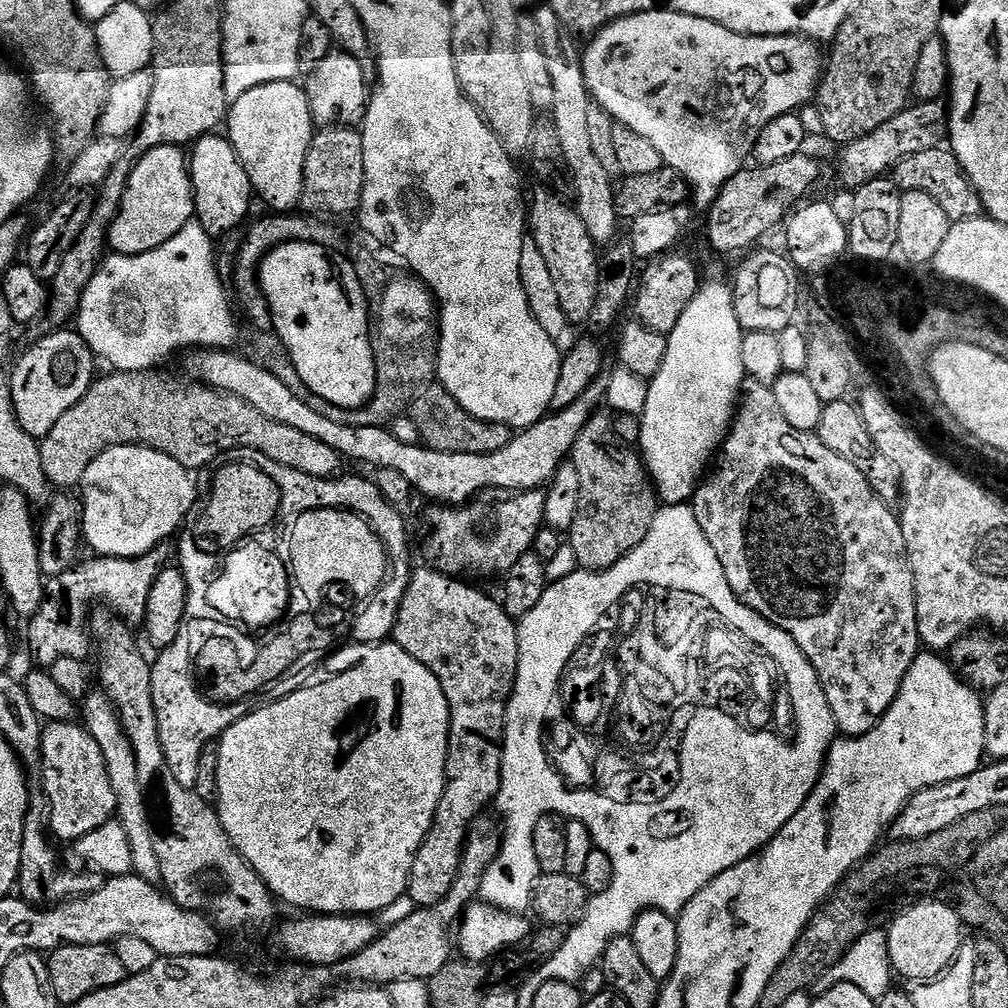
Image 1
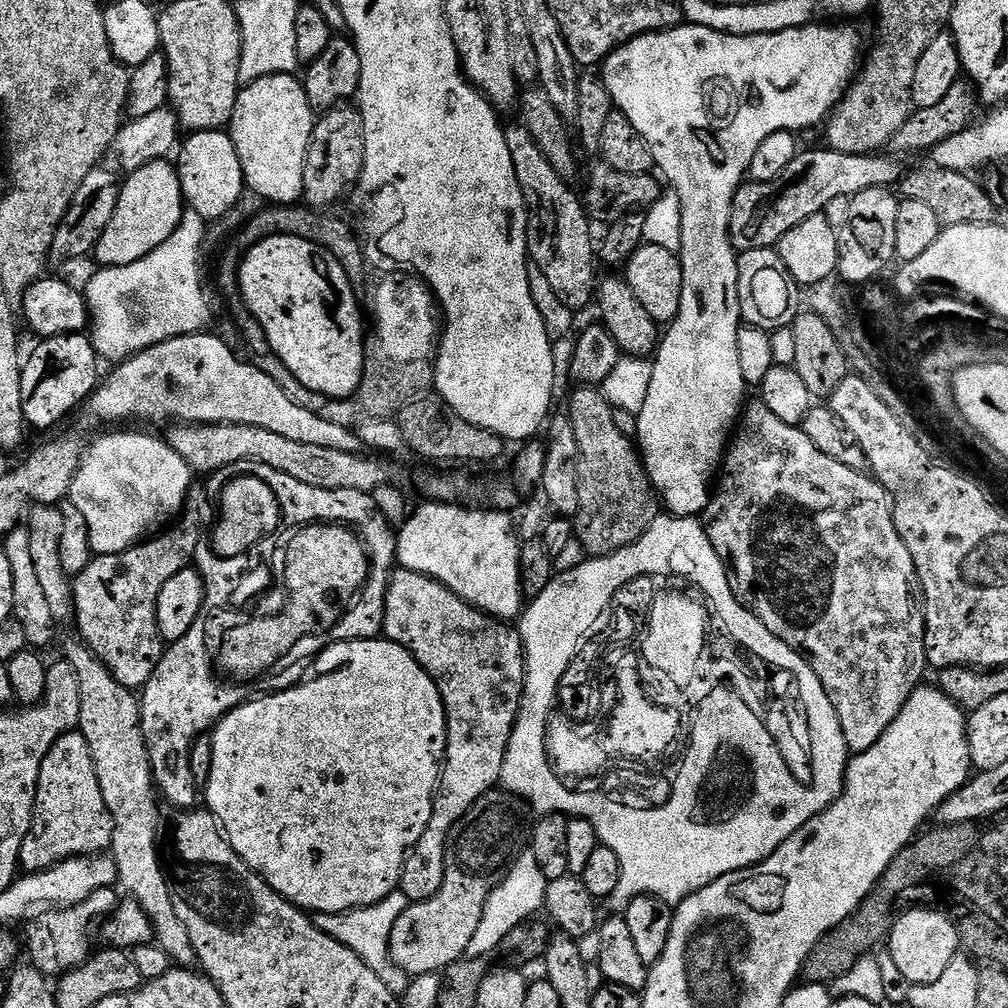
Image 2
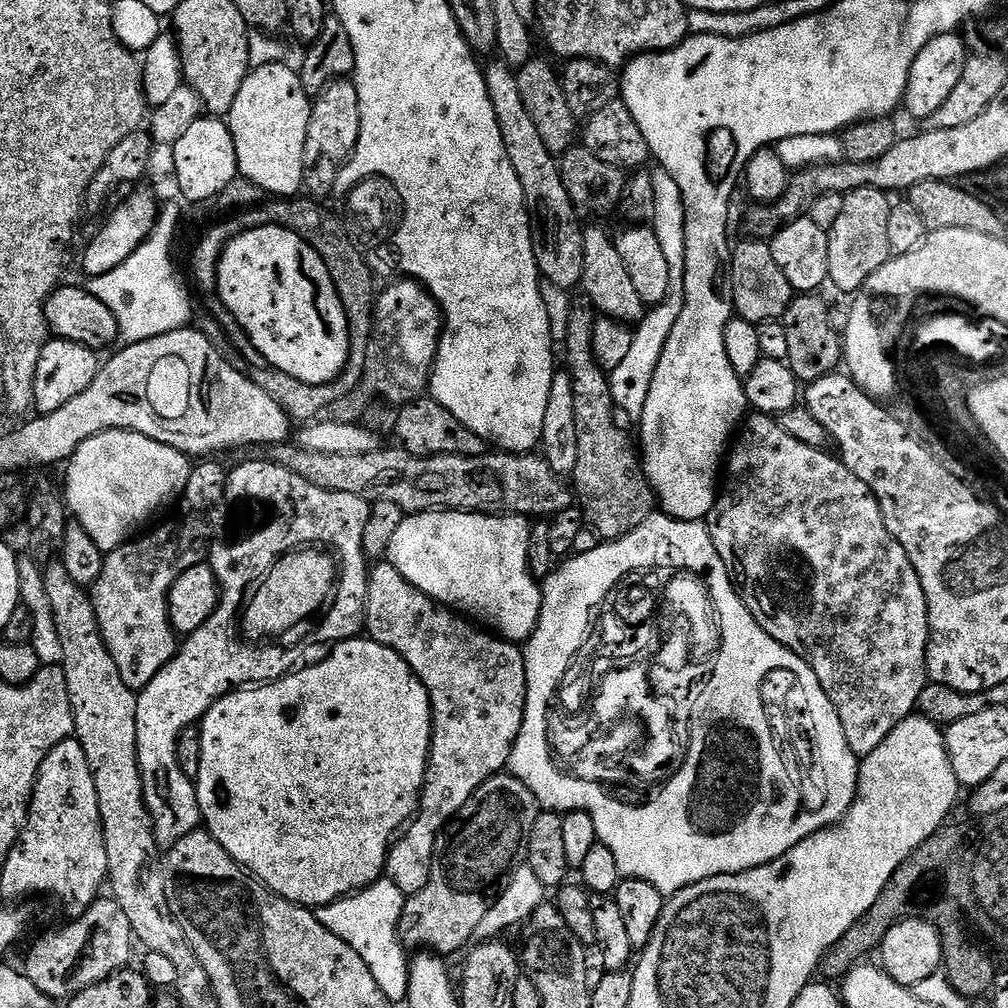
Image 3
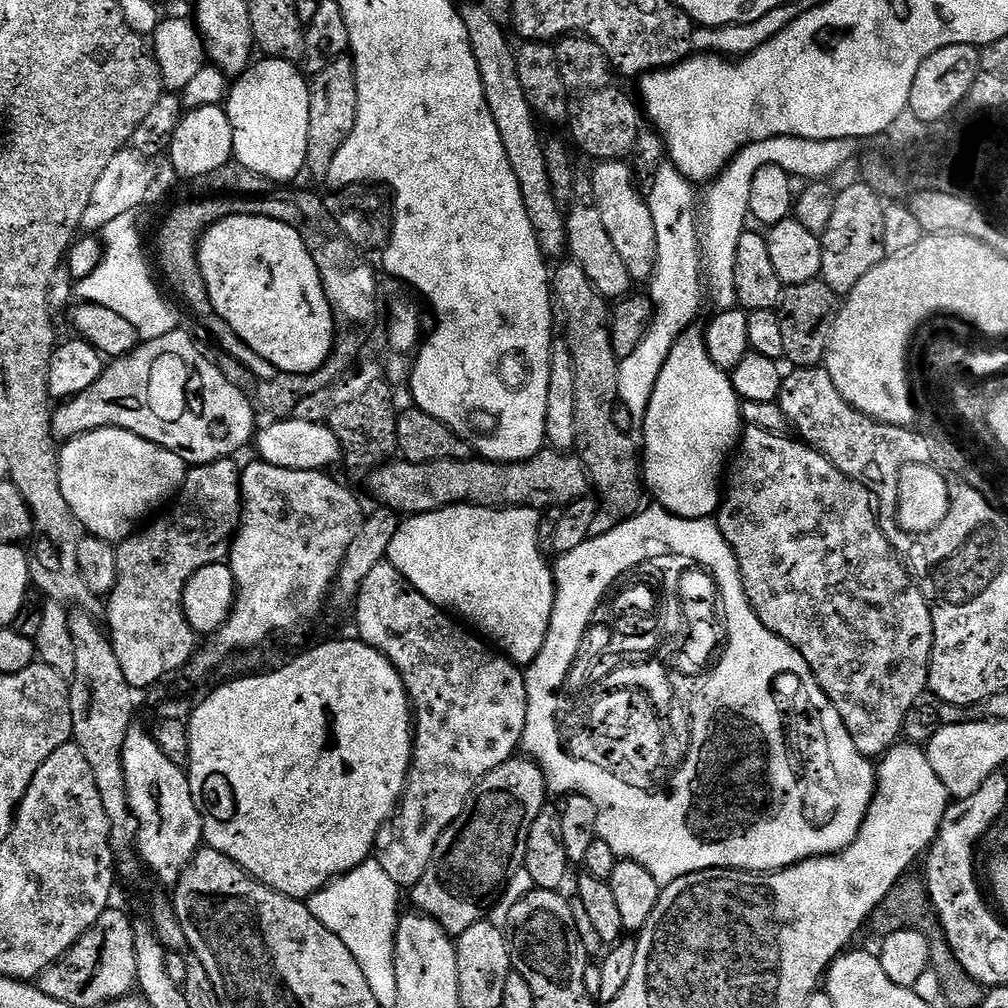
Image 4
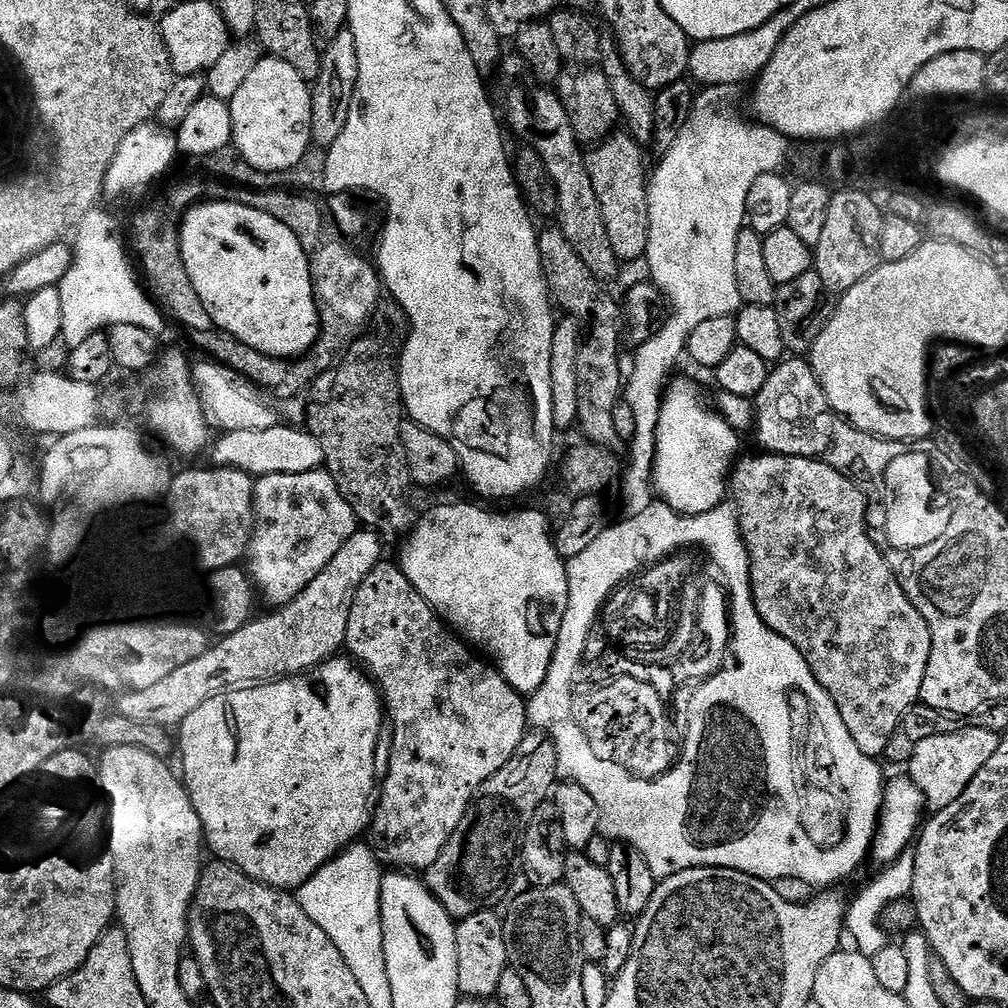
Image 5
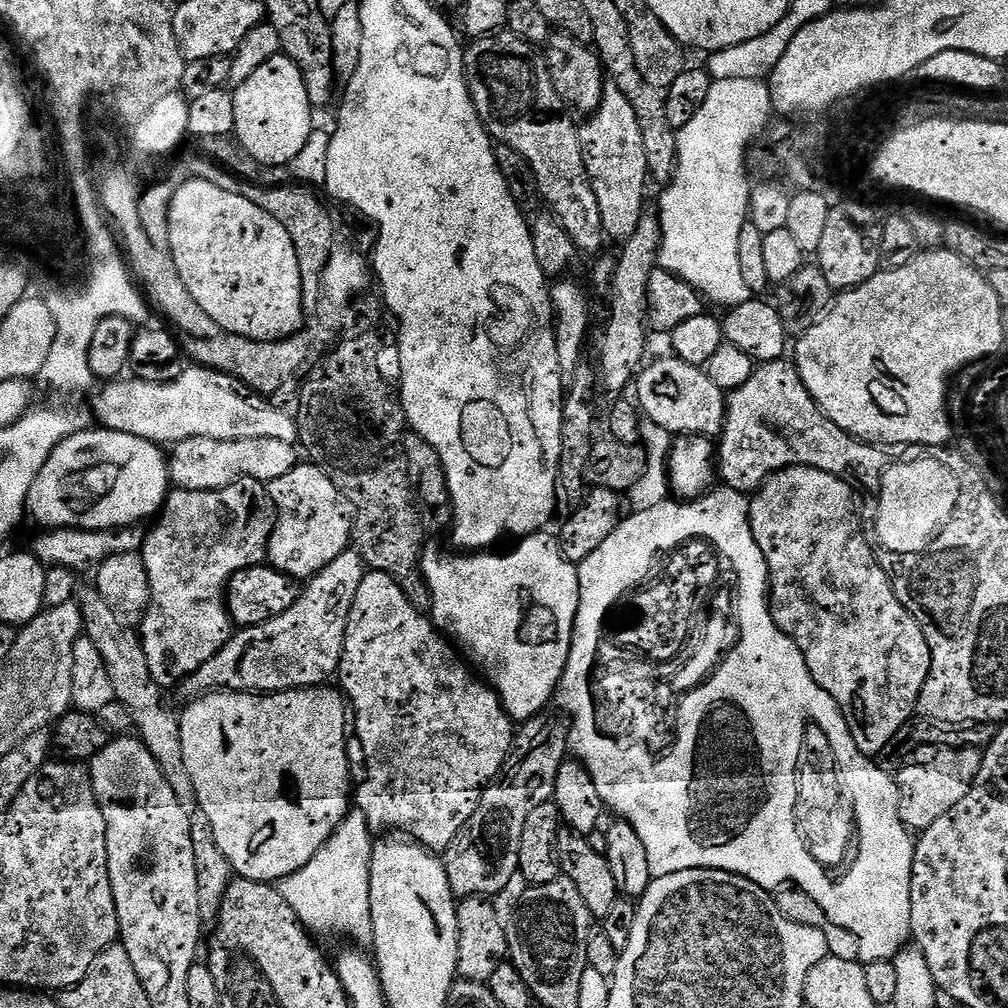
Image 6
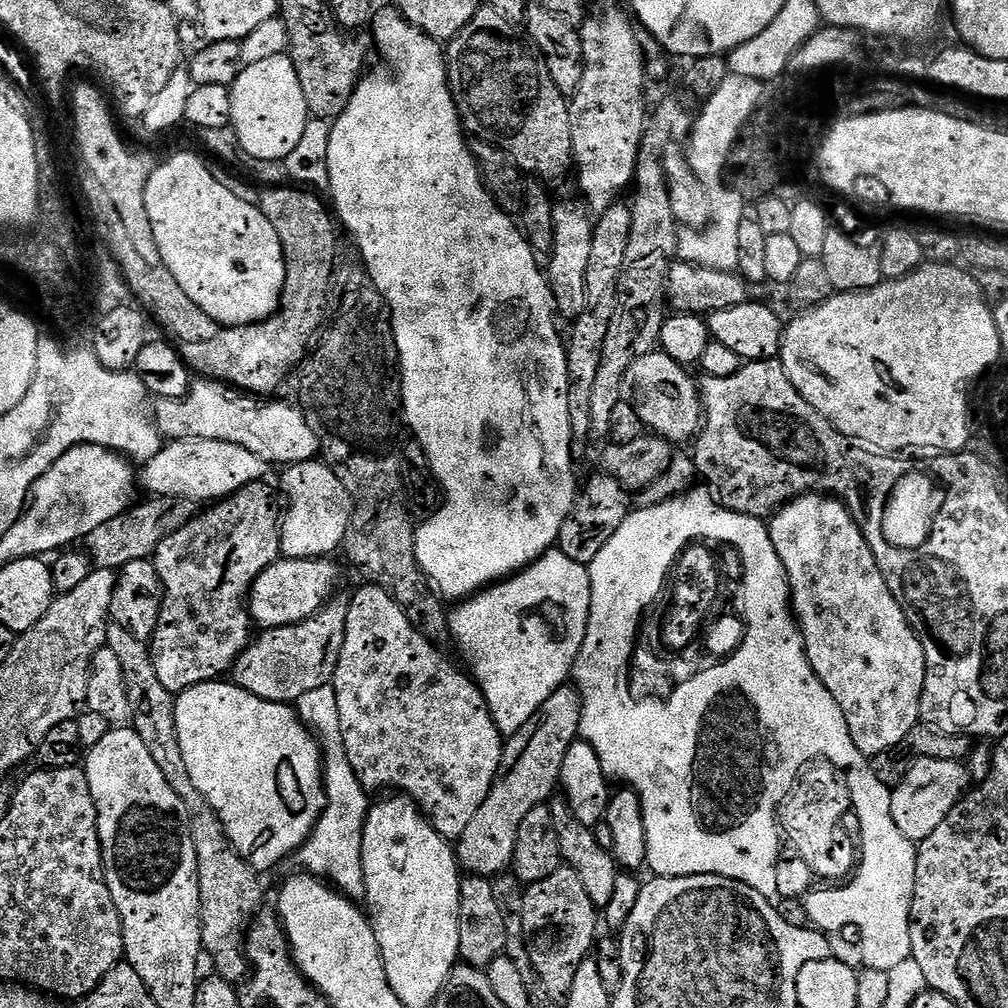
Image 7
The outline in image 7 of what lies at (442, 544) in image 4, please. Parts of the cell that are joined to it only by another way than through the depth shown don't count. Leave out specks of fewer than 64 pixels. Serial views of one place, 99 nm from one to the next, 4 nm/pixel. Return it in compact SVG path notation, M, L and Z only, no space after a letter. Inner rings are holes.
M549 550L516 575L459 601L453 607L456 609L448 612L451 643L460 647L468 663L467 671L484 695L501 736L511 738L518 730L522 730L522 726L526 726L526 722L538 714L542 702L569 683L586 638L591 593L587 567L574 562L574 558L566 558L566 554L558 550Z

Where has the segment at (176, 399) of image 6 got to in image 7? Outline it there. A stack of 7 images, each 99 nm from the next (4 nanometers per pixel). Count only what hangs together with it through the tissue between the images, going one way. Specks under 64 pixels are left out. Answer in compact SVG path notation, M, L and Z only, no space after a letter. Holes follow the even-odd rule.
M200 378L189 387L188 393L180 400L157 399L154 404L154 419L156 428L161 437L169 441L181 440L182 438L214 438L218 442L234 442L238 446L246 446L250 454L258 454L258 458L268 461L269 465L284 464L291 466L301 464L304 460L317 459L320 452L320 443L310 430L306 418L301 414L299 407L288 404L271 404L268 398L257 398L255 395L247 395L242 400L234 398L238 394L237 389L221 384L218 380Z

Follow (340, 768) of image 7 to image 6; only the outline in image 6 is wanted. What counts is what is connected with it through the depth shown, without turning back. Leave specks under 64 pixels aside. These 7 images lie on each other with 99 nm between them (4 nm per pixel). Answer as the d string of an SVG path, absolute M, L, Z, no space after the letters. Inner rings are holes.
M359 810L349 811L348 817L340 823L336 833L324 843L318 854L314 854L314 858L306 867L278 881L282 898L290 902L290 908L294 910L294 914L298 914L301 924L313 933L333 932L336 936L349 936L350 939L357 940L365 946L371 945L374 934L374 922L370 910L370 870L374 847L371 830L373 831L366 814L362 814Z

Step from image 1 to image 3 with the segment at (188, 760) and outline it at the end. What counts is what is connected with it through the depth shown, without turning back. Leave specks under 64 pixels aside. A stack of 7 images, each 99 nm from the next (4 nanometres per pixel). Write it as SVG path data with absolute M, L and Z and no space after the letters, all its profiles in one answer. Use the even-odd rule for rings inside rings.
M221 595L224 607L218 608L220 612L214 612L210 618L197 630L187 637L179 645L176 657L158 674L154 674L152 681L139 689L136 705L138 706L138 762L140 773L144 783L144 804L152 816L152 822L156 829L156 842L160 846L171 846L186 834L197 831L201 827L202 817L198 798L196 797L196 785L193 780L186 778L178 766L176 757L176 743L178 734L182 730L193 727L204 719L213 704L229 696L234 686L256 686L261 682L271 682L287 673L293 665L288 660L280 660L280 656L267 656L267 654L247 652L245 646L237 643L232 631L233 612L237 604L240 604L240 596Z

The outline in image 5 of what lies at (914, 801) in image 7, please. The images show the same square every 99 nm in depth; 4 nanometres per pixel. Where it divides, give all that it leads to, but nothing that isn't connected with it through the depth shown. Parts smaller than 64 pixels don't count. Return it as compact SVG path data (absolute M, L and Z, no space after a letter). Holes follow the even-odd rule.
M965 726L960 732L942 734L934 738L926 738L914 750L911 760L906 765L907 775L922 790L924 803L929 813L935 814L946 810L959 796L966 786L974 782L974 778L994 758L994 750L998 750L1001 737L990 730Z

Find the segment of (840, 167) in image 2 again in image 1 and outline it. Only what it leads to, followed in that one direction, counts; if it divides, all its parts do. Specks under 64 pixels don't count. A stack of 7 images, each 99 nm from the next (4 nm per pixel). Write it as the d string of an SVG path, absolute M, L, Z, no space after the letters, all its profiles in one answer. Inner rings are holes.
M797 154L773 164L745 166L724 183L718 198L706 212L708 240L714 251L743 253L756 246L751 244L758 243L767 232L774 231L776 227L779 229L785 223L789 213L820 180L819 162L804 155Z

